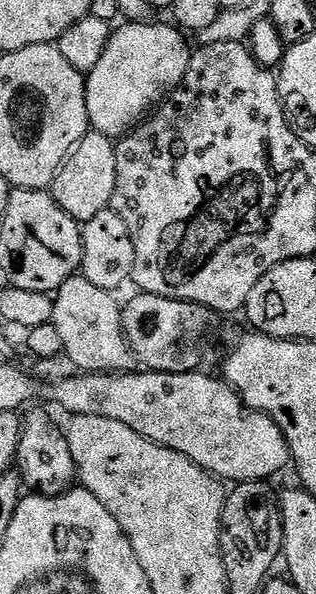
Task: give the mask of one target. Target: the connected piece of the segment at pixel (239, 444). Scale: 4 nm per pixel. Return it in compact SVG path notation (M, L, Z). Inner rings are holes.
M148 369L115 375L78 373L70 379L56 380L50 386L53 388L49 395L63 410L69 411L70 416L111 417L111 421L120 421L122 425L127 425L127 429L135 429L135 433L147 437L147 441L175 449L175 453L183 453L183 457L195 461L195 465L202 467L208 475L229 485L269 481L285 466L288 468L291 463L289 446L279 425L275 425L271 417L246 407L245 402L237 396L237 390L230 387L224 378L201 374L200 370L196 370L167 375Z

